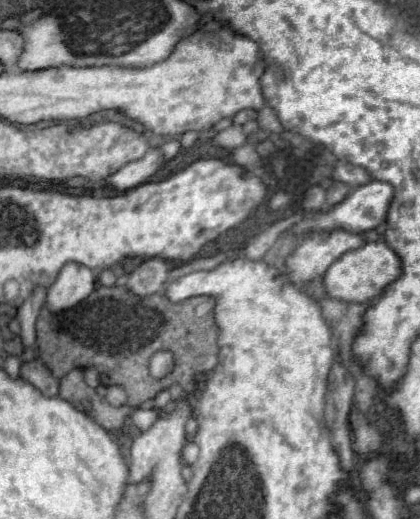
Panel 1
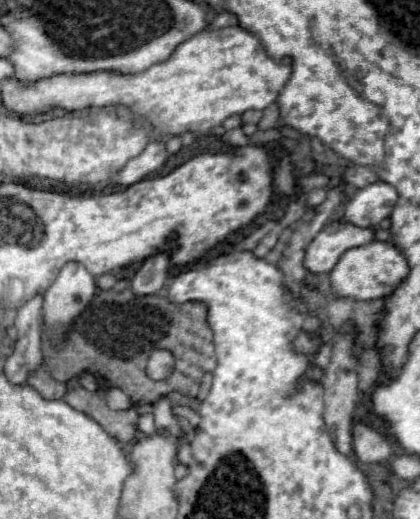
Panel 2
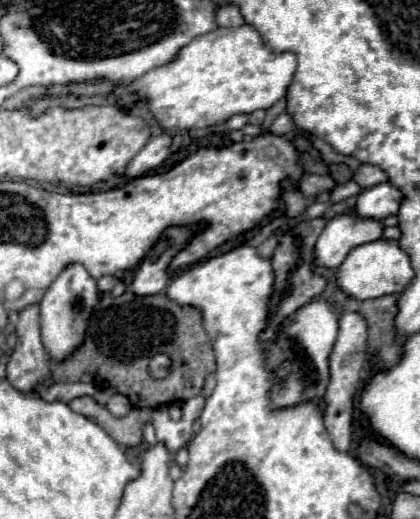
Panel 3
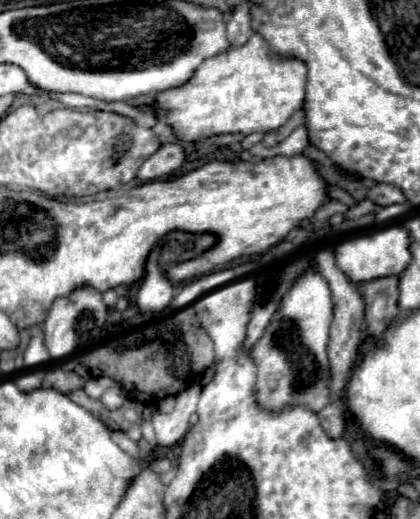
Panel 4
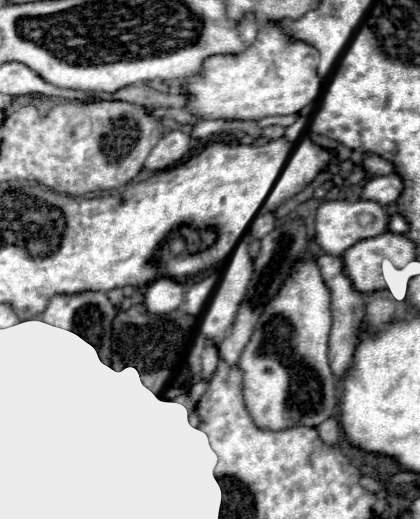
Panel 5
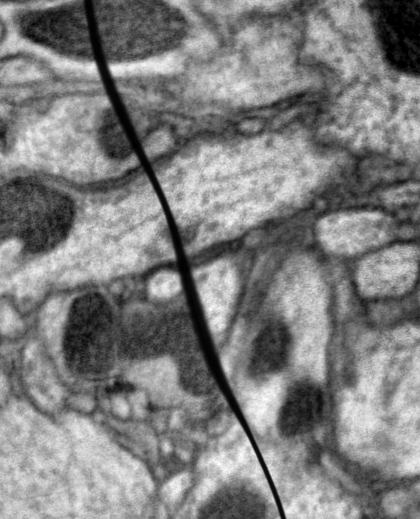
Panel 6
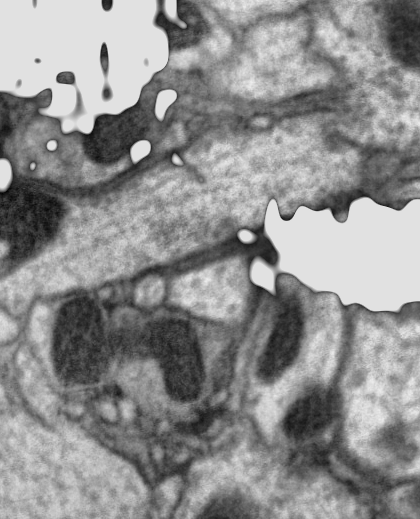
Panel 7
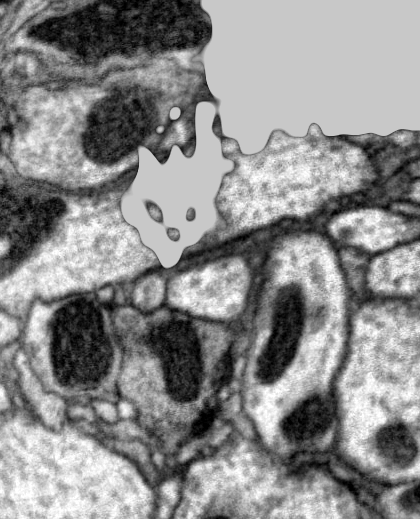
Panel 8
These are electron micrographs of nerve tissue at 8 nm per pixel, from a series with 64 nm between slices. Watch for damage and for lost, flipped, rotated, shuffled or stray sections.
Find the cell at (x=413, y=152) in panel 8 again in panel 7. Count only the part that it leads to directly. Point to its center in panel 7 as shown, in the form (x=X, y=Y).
(x=382, y=166)

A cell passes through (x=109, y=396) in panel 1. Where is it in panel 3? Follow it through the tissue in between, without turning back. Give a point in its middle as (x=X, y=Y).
(x=119, y=405)

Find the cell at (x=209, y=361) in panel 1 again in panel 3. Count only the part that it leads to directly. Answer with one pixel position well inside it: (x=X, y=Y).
(x=124, y=332)

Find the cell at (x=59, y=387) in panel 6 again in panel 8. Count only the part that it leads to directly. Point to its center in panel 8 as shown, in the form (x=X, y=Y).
(x=51, y=411)

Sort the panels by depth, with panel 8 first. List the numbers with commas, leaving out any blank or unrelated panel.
8, 7, 6, 5, 4, 3, 2, 1

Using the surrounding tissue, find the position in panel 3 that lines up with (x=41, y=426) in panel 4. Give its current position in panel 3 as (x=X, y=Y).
(x=47, y=440)

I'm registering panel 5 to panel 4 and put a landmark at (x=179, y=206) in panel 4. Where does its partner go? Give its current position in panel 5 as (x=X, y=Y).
(x=182, y=200)

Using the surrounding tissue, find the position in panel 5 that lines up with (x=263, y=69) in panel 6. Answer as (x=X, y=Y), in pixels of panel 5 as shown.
(x=287, y=78)

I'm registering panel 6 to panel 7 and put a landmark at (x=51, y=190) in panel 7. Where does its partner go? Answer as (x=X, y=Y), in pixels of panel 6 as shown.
(x=65, y=186)

